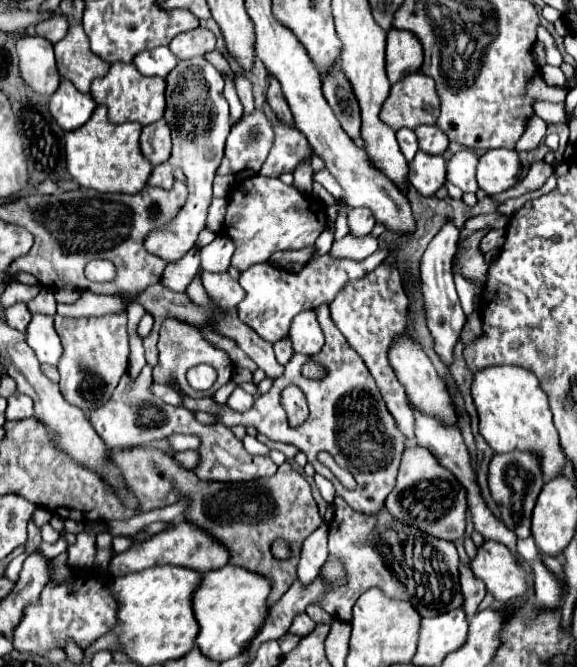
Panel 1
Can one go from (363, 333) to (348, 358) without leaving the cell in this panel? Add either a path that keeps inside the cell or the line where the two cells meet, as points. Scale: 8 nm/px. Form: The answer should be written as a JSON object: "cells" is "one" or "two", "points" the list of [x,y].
{"cells":"two","points":[[330,303],[333,322],[341,331],[341,334],[345,336],[347,342],[365,361],[385,401],[387,410],[394,418],[394,424]]}

